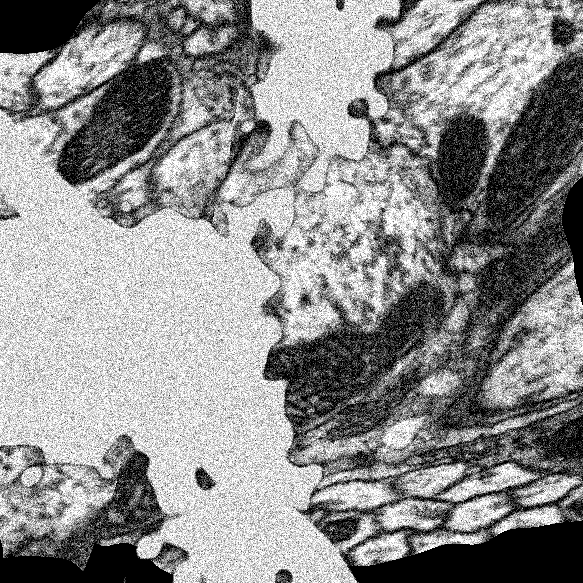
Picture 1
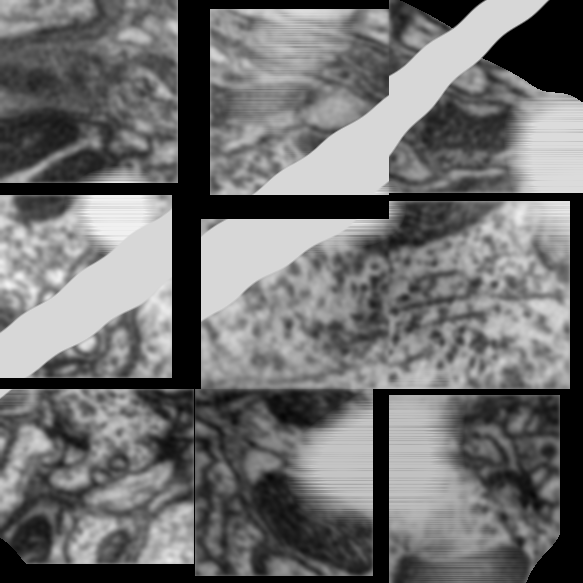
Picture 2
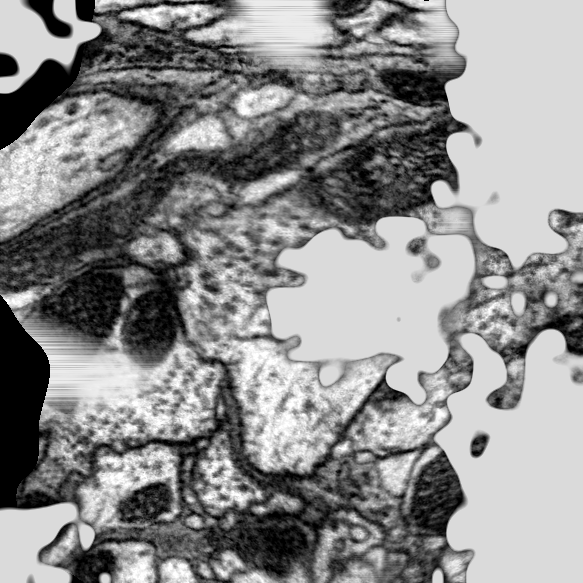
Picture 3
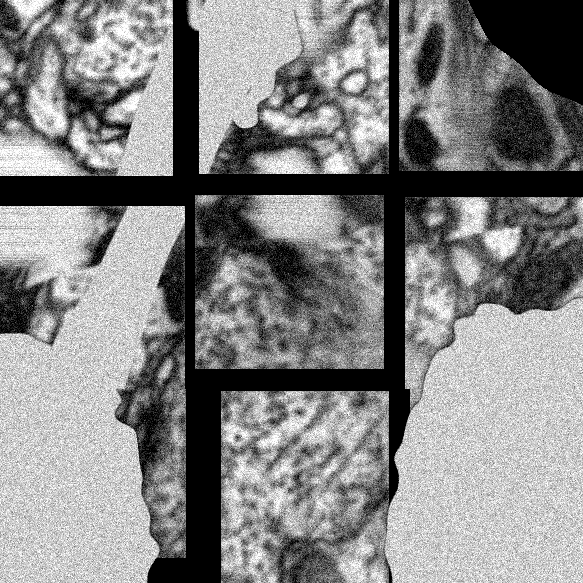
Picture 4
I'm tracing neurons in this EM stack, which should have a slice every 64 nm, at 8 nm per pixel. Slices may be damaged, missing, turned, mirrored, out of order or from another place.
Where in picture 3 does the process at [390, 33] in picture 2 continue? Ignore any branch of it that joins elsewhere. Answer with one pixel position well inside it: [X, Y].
[366, 20]

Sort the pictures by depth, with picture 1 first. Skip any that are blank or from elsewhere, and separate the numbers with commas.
1, 3, 2, 4

